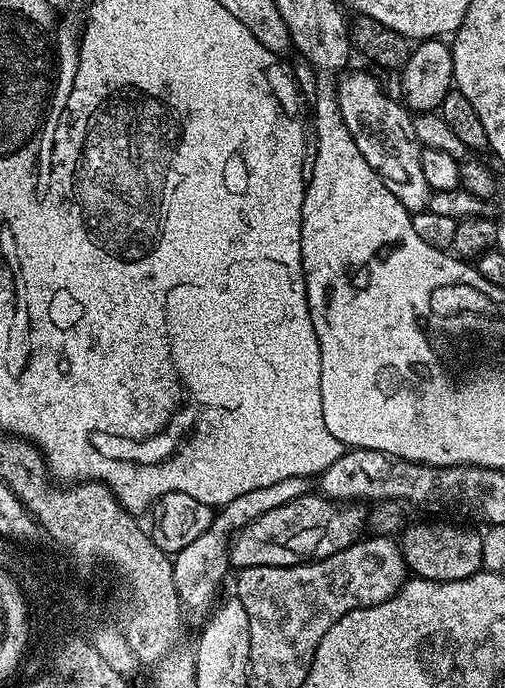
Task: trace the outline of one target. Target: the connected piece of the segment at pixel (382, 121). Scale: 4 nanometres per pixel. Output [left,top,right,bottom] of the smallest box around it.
[334,72,433,212]

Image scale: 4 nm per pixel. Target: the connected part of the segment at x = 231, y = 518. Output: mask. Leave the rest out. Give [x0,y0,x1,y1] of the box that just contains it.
[173,476,310,608]

